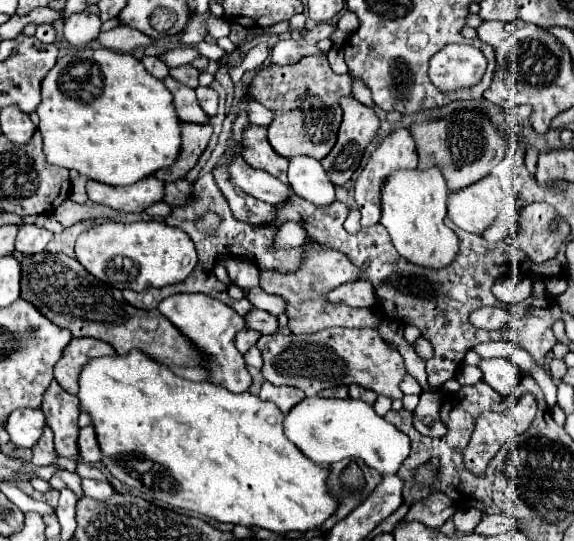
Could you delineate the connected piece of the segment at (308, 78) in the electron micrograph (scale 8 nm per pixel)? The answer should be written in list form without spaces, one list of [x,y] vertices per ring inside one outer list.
[[[310,55],[294,65],[262,67],[248,91],[258,103],[274,113],[274,121],[268,125],[268,141],[276,153],[288,159],[294,155],[308,155],[320,161],[336,143],[342,121],[338,97],[350,95],[350,77],[334,73],[326,57]]]

